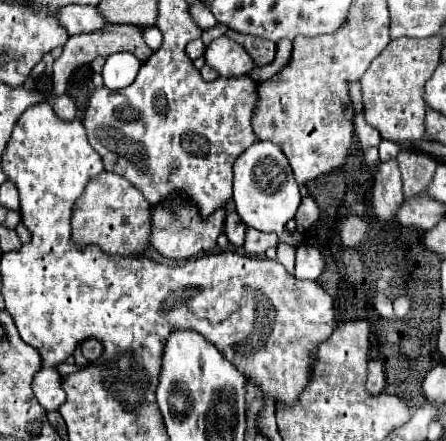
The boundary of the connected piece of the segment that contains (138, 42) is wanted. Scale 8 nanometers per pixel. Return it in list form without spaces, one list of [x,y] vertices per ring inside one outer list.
[[[109,24],[105,30],[69,36],[69,40],[63,46],[63,54],[53,62],[53,92],[55,92],[55,96],[61,96],[65,92],[67,80],[75,72],[75,68],[93,62],[97,56],[107,58],[107,56],[111,56],[115,52],[123,52],[123,50],[135,54],[141,62],[145,62],[151,56],[151,48],[145,46],[143,36],[141,36],[141,28],[137,28],[135,24]]]

